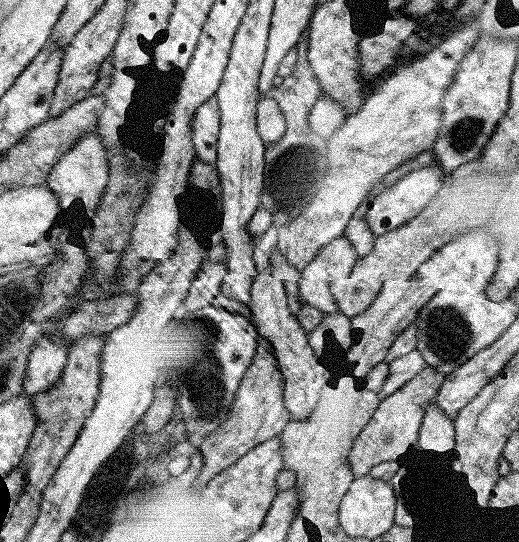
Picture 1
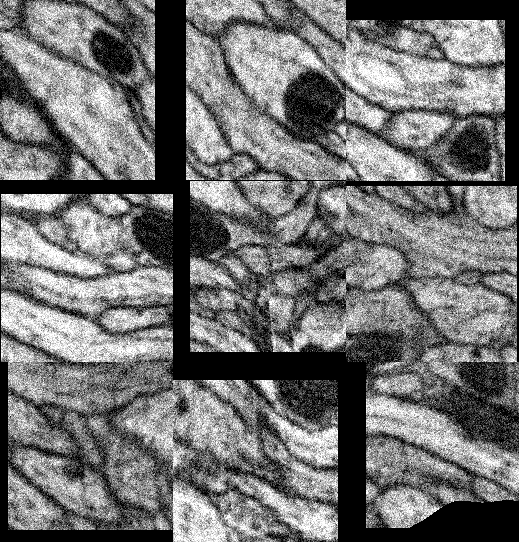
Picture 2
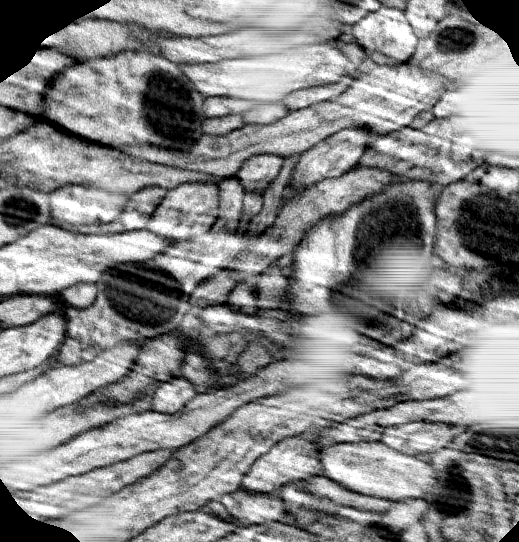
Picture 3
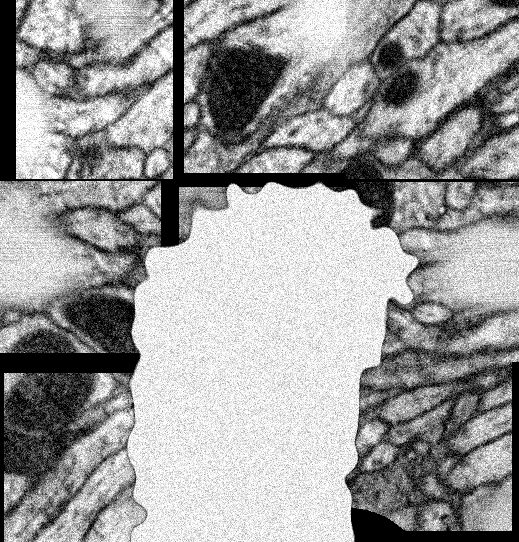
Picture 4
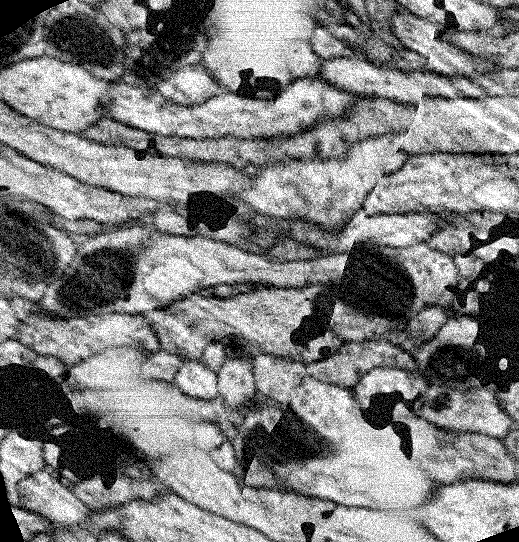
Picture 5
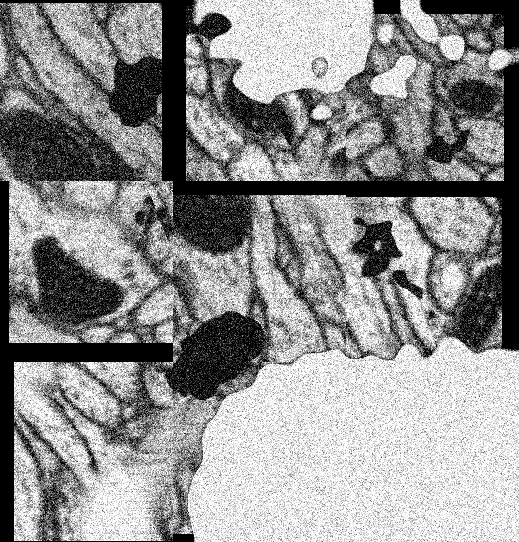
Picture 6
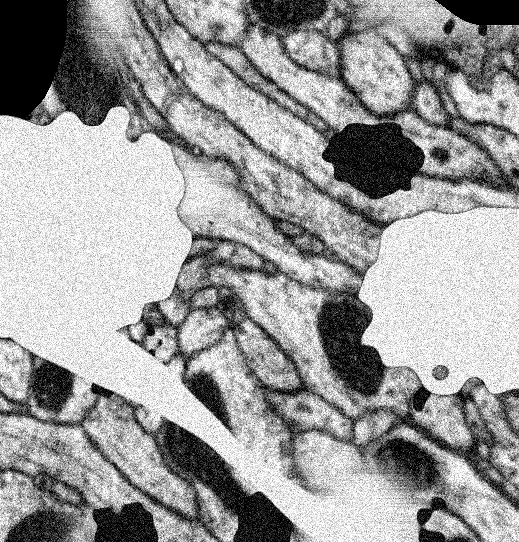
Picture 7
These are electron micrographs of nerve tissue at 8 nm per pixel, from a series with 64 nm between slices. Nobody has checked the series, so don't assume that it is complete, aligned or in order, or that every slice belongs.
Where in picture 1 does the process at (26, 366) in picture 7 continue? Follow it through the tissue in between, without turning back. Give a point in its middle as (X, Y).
(370, 507)

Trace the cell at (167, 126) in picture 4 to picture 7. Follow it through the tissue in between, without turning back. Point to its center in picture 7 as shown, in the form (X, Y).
(111, 427)

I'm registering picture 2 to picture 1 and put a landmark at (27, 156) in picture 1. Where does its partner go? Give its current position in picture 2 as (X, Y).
(141, 486)

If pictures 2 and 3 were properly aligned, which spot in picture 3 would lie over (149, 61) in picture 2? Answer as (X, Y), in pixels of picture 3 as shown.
(42, 186)

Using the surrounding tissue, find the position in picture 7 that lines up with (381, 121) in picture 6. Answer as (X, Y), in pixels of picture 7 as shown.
(0, 463)

